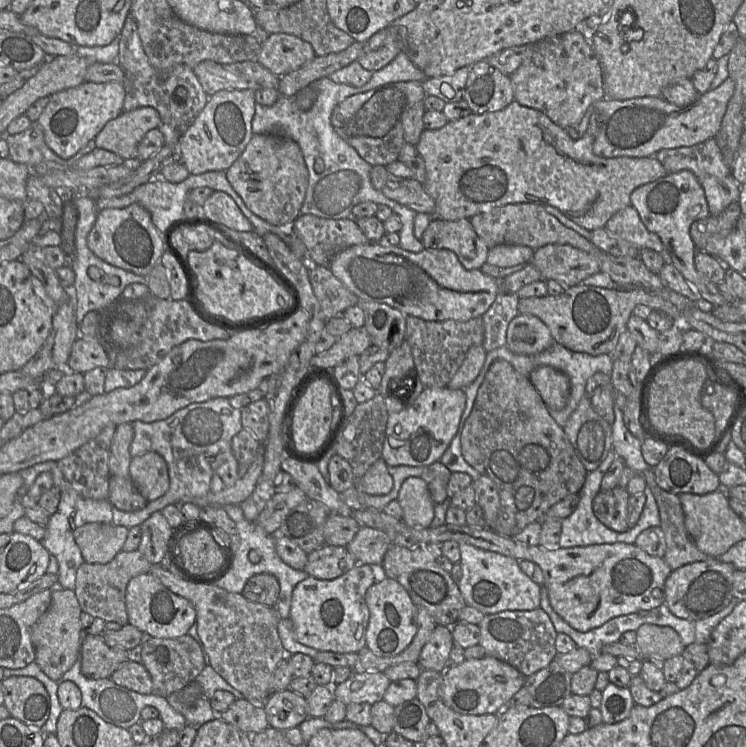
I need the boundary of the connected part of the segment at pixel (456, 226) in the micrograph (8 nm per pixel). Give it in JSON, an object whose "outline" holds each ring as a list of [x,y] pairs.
{"outline":[[[432,218],[421,239],[426,249],[448,249],[454,252],[467,270],[481,269],[486,263],[489,248],[477,235],[469,219],[447,221]]]}

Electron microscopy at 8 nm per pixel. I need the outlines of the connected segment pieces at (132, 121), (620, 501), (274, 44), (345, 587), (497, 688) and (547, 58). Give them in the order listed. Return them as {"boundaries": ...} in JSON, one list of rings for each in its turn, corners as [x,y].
{"boundaries":[[[[153,107],[124,111],[108,121],[96,135],[96,147],[119,155],[125,162],[135,162],[139,143],[149,130],[158,127],[159,122],[159,113]]],[[[616,486],[610,490],[600,490],[593,499],[592,509],[596,518],[607,528],[616,532],[625,532],[627,524],[627,506],[630,494],[626,489]]],[[[287,33],[268,35],[261,44],[257,62],[281,77],[298,70],[316,57],[310,43]]],[[[356,564],[343,575],[322,580],[308,576],[292,592],[290,620],[295,639],[318,651],[358,653],[366,646],[369,609],[366,591],[375,583],[374,570],[367,564]]],[[[491,656],[465,660],[457,666],[449,666],[442,674],[439,696],[455,712],[470,715],[499,714],[509,700],[524,686],[525,676],[513,666]]],[[[573,30],[527,45],[531,45],[527,56],[510,75],[514,100],[541,111],[563,129],[578,125],[588,108],[605,97],[602,69],[591,42]]]]}

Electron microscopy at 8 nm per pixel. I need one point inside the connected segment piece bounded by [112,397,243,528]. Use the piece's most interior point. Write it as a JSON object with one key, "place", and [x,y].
{"place":[195,441]}

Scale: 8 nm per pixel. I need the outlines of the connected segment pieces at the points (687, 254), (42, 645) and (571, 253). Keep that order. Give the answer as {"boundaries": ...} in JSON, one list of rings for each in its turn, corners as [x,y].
{"boundaries":[[[[681,170],[667,174],[634,189],[630,195],[630,200],[646,228],[659,236],[671,262],[684,278],[698,289],[701,297],[714,306],[726,304],[727,302],[717,285],[697,271],[694,264],[696,246],[690,235],[690,226],[693,222],[710,215],[704,189],[694,173],[689,170]]],[[[56,590],[52,592],[49,608],[31,628],[31,641],[35,649],[34,661],[54,681],[61,681],[63,674],[71,668],[77,659],[81,612],[73,590]]],[[[547,244],[534,251],[529,262],[541,274],[544,281],[555,280],[566,287],[580,284],[585,278],[600,272],[599,262],[595,257],[570,245]]]]}

